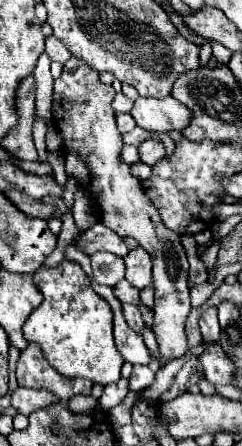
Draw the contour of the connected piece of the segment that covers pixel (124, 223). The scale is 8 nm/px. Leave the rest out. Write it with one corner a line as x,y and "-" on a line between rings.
70,58
64,64
62,76
54,80
54,104
52,116
56,128
64,138
66,172
76,176
88,186
94,202
102,208
102,224
112,228
118,236
134,238
154,262
154,334
160,346
164,362
182,358
188,354
184,322
190,312
190,288
188,288
188,258
180,244
180,236
172,234
160,222
156,208
148,202
148,196
140,190
140,182
130,176
130,164
120,162
120,132
116,128
112,98
114,88
100,82
100,74
86,62

